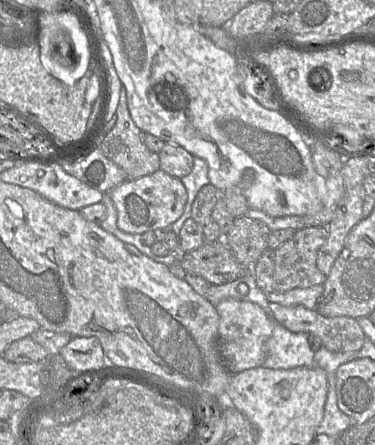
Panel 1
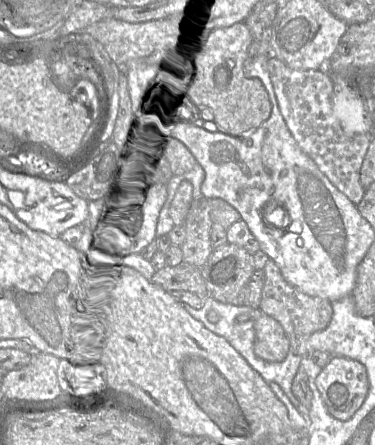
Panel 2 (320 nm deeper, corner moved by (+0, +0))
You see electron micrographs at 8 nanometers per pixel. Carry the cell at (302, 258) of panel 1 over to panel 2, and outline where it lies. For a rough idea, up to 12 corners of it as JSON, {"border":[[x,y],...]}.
{"border":[[266,263],[259,309],[281,324],[290,352],[308,355],[307,341],[324,330],[331,301],[289,284]]}

